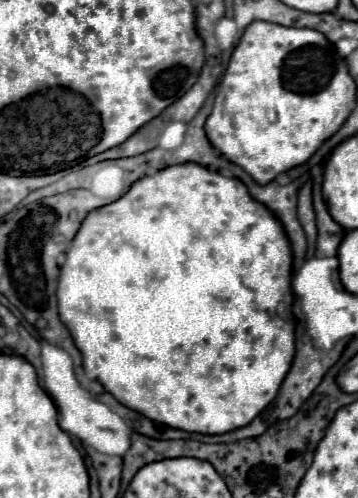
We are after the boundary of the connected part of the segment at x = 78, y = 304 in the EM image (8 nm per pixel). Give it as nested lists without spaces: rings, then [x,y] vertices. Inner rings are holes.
[[[177,164],[155,172],[153,176],[143,176],[131,190],[119,200],[101,206],[83,220],[77,236],[71,242],[67,260],[61,266],[61,280],[57,288],[59,316],[69,328],[77,348],[83,354],[83,364],[87,372],[95,376],[121,404],[141,412],[153,422],[199,434],[225,434],[247,426],[279,392],[283,378],[287,376],[293,354],[295,354],[295,322],[293,322],[293,292],[291,292],[291,244],[277,222],[273,212],[253,200],[245,184],[237,178],[221,176],[219,172],[207,170],[199,164]]]

